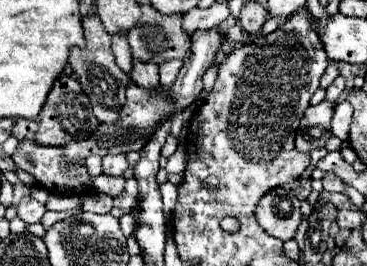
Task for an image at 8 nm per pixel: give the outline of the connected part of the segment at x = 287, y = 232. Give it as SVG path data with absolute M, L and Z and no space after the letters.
M279 186L277 190L261 196L255 206L255 218L267 234L279 240L289 240L295 236L303 220L299 206L301 200L289 188Z

